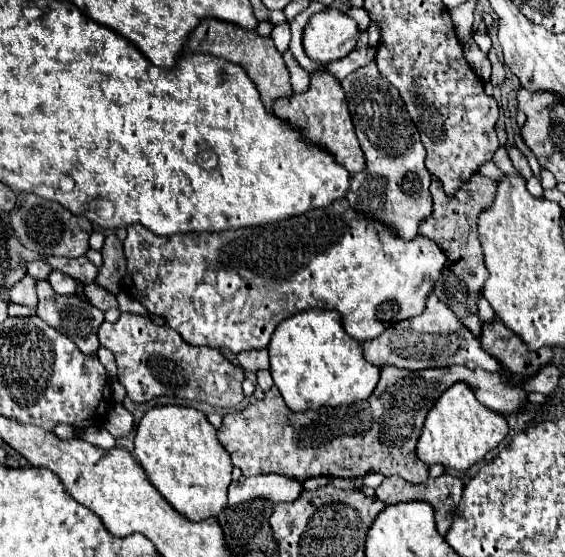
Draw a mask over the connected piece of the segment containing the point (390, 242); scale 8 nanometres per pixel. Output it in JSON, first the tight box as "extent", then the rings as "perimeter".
{"extent":[123,201,445,355],"perimeter":[[[333,201],[327,209],[311,209],[287,221],[219,233],[177,233],[159,237],[141,223],[135,223],[127,227],[123,249],[127,257],[123,287],[131,297],[149,313],[163,317],[185,343],[229,349],[235,355],[247,349],[265,349],[275,327],[283,319],[315,307],[337,311],[349,337],[357,341],[373,339],[389,325],[421,315],[425,297],[445,267],[445,255],[435,241],[421,235],[411,241],[395,237],[385,225],[355,213],[343,201]]]}

